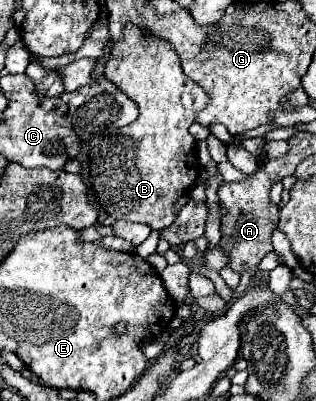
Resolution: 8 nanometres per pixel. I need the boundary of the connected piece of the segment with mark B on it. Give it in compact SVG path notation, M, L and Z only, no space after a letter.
M133 24L123 30L123 40L115 44L113 58L105 66L105 78L109 78L109 82L113 82L137 104L139 116L135 122L119 128L115 134L101 134L85 142L89 148L91 192L99 208L107 216L125 222L143 222L151 230L163 230L177 218L177 200L197 184L201 166L197 164L197 146L195 138L189 134L189 126L195 122L197 114L209 104L209 94L197 82L189 80L183 74L179 58L167 42L145 36Z

